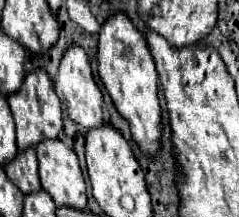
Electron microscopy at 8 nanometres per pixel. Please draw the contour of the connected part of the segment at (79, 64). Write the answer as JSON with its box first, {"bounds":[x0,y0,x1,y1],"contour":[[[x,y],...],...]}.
{"bounds":[55,44,103,130],"contour":[[[71,44],[65,50],[65,54],[61,58],[61,64],[59,64],[57,78],[55,78],[55,92],[61,98],[61,104],[67,108],[69,118],[77,126],[83,126],[85,130],[89,130],[89,128],[95,128],[95,126],[99,126],[103,122],[103,112],[101,112],[103,94],[101,94],[101,88],[97,86],[97,82],[93,78],[89,56],[81,46]]]}

